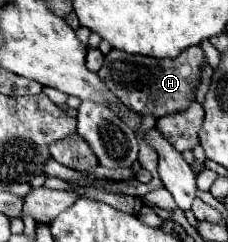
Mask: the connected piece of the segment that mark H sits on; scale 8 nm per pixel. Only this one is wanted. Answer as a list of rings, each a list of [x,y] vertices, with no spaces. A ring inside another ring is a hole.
[[[199,45],[183,49],[175,59],[155,59],[143,55],[129,55],[119,49],[111,49],[105,55],[105,63],[99,69],[99,77],[105,85],[119,97],[123,105],[139,115],[165,117],[167,113],[183,111],[193,99],[195,89],[201,79],[201,65],[205,63],[205,53]],[[147,95],[147,105],[145,105]]]

